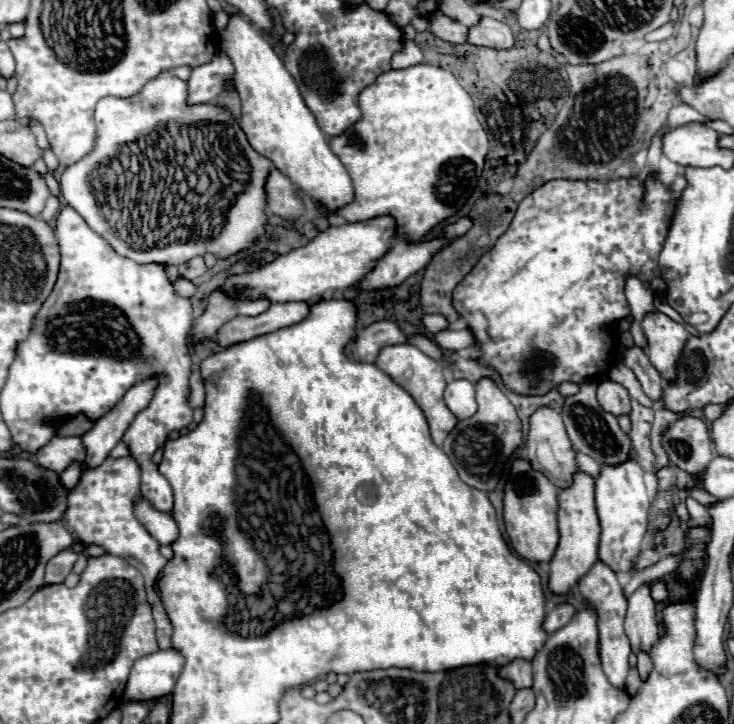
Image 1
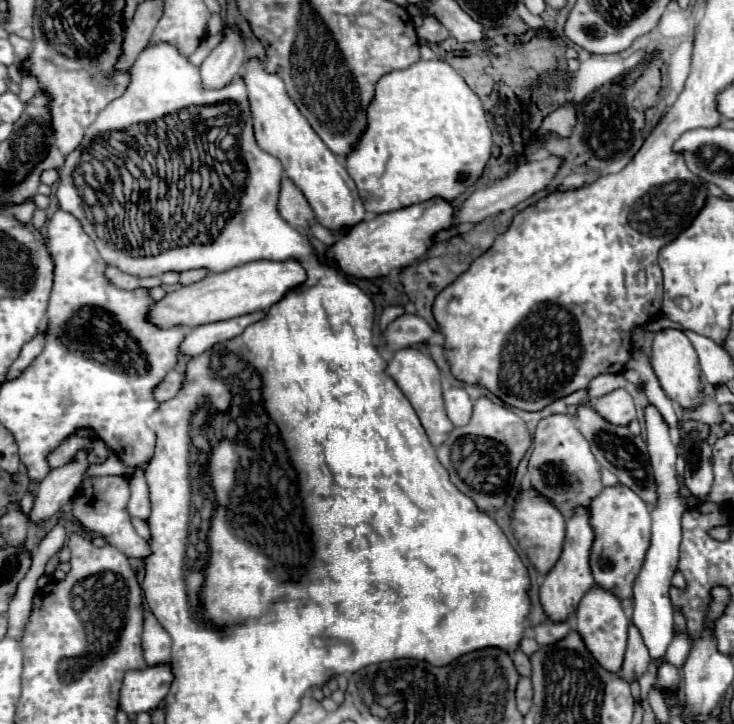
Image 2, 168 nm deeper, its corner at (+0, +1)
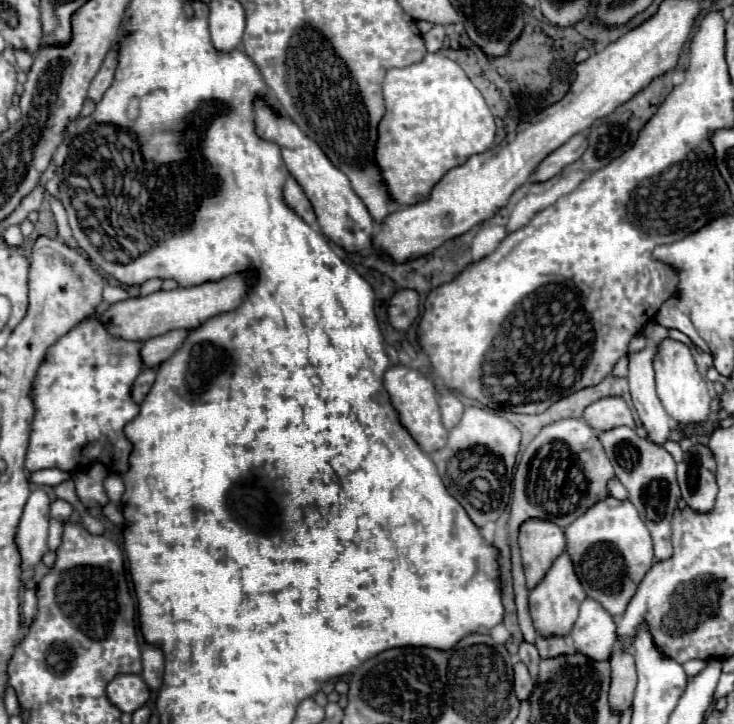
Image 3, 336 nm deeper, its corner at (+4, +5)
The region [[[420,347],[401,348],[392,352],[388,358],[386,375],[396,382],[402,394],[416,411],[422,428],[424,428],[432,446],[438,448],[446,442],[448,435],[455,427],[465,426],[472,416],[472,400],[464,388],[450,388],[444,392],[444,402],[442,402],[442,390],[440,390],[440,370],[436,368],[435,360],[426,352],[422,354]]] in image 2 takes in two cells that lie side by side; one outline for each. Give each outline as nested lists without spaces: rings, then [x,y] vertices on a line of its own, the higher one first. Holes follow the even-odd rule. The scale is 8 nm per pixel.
[[[413,346],[392,352],[391,356],[394,356],[394,358],[392,360],[391,357],[388,358],[385,371],[386,375],[396,382],[402,394],[410,401],[432,446],[438,448],[446,442],[448,435],[455,426],[445,414],[442,390],[440,390],[440,370],[436,368],[433,357],[428,352],[422,354],[420,349],[422,348]]]
[[[450,388],[444,392],[445,414],[455,427],[465,426],[472,416],[472,400],[464,388]]]

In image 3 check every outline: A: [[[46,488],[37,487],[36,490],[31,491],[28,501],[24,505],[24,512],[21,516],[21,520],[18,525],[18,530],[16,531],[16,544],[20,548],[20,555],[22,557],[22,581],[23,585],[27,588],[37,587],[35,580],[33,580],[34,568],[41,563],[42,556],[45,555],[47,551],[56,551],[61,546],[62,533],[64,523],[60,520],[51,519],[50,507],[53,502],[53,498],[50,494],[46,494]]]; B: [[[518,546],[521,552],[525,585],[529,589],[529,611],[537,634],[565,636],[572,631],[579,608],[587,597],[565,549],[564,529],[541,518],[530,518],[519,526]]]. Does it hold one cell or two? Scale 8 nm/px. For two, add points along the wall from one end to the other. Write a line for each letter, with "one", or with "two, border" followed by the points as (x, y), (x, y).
A: two, border (50, 518), (46, 538), (46, 545), (49, 550)
B: two, border (566, 550), (551, 564), (537, 584), (529, 589)

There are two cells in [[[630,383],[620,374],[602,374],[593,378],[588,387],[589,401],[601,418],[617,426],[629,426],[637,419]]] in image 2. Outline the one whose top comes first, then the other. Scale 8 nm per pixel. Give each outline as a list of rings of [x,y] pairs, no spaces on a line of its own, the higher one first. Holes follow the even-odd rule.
[[[623,373],[597,376],[591,380],[588,387],[589,401],[592,403],[596,399],[601,398],[601,396],[619,388],[630,388],[629,380],[625,378]]]
[[[619,388],[591,403],[601,418],[617,426],[629,426],[637,419],[637,411],[630,390]]]

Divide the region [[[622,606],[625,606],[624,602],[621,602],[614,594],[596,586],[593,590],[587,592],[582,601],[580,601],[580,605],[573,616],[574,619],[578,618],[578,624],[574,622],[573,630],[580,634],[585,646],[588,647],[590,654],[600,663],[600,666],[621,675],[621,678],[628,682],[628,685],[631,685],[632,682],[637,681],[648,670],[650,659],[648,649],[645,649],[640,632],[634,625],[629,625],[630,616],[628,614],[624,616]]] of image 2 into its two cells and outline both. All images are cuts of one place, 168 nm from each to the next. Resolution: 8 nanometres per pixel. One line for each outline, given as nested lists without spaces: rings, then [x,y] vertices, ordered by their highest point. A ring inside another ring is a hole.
[[[596,586],[582,598],[573,616],[574,619],[578,618],[578,624],[574,622],[573,630],[580,634],[590,654],[600,663],[600,666],[617,674],[624,660],[630,620],[628,614],[624,616],[622,606],[625,606],[624,602],[621,602],[614,594]]]
[[[629,625],[627,630],[627,647],[624,660],[619,671],[621,678],[631,685],[642,676],[650,664],[648,649],[634,625]]]

